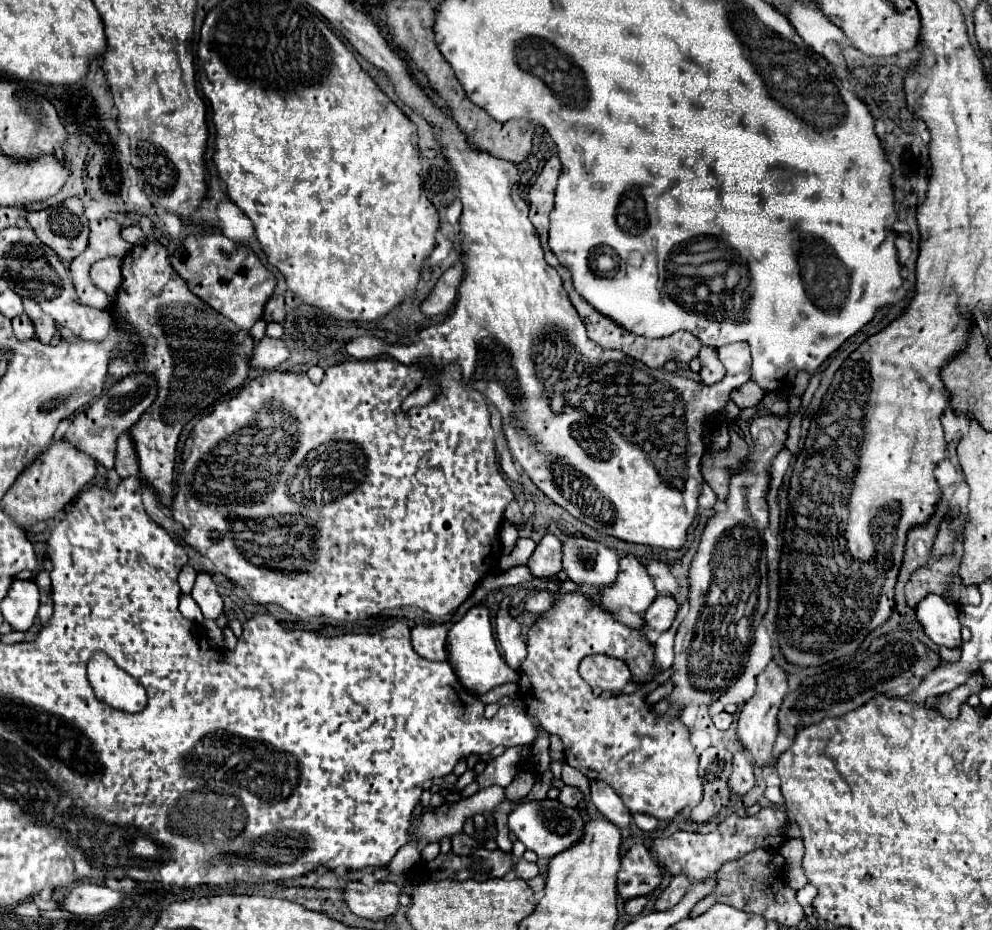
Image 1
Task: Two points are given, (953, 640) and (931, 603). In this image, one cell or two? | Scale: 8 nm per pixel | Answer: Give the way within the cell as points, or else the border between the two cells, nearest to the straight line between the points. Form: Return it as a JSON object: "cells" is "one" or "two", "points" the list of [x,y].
{"cells":"one","points":[[949,633],[938,629]]}

